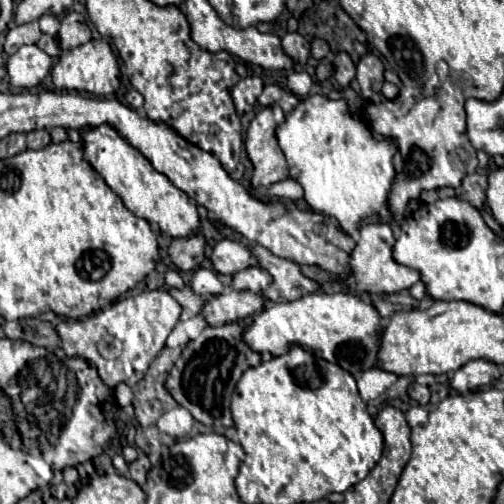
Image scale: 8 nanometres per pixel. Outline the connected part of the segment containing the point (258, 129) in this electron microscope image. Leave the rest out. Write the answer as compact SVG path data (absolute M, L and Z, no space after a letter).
M279 106L263 108L251 122L245 138L247 154L253 162L253 186L271 186L289 178L289 166L283 150L277 144L275 128L285 120Z

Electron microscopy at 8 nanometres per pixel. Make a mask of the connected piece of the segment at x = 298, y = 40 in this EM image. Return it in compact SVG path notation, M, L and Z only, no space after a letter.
M297 32L295 34L285 34L283 40L281 40L281 48L291 60L295 60L299 64L305 64L307 58L309 58L309 42Z

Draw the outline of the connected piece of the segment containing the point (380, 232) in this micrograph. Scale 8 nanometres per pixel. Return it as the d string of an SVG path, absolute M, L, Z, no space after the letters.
M367 222L361 224L357 234L357 244L349 254L349 274L343 278L343 284L353 292L375 292L375 294L395 294L411 288L419 274L407 266L401 266L393 260L391 248L400 234L400 227L394 223Z

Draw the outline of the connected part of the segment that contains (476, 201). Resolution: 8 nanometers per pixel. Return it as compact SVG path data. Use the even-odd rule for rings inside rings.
M481 172L467 174L467 176L463 178L463 184L461 184L461 188L463 188L461 198L467 200L471 206L481 208L483 202L485 202L485 188L487 188L487 182L485 182L485 180L487 180L487 178L485 178L485 174L481 174Z

